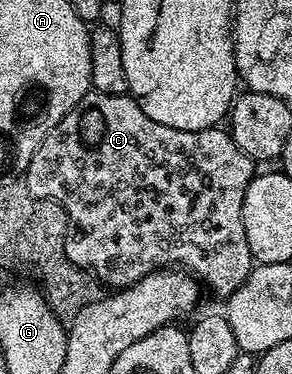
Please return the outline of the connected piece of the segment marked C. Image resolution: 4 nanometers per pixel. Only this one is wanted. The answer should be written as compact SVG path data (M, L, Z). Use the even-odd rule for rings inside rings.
M90 90L89 94L83 97L83 101L79 101L79 105L71 109L71 113L67 113L58 123L52 124L46 130L35 157L31 157L28 169L23 172L23 178L36 199L52 199L61 204L67 220L65 233L67 257L82 271L88 271L96 276L106 288L131 287L152 271L181 268L200 280L206 288L209 286L221 301L225 301L249 280L249 274L255 266L251 245L247 245L247 233L243 233L243 197L247 193L247 185L255 174L253 167L254 159L247 157L247 153L243 153L239 145L235 145L228 130L220 126L208 127L202 131L171 129L167 125L159 125L159 121L151 121L151 117L147 117L147 113L143 113L143 109L139 109L137 102L128 94L112 95Z

